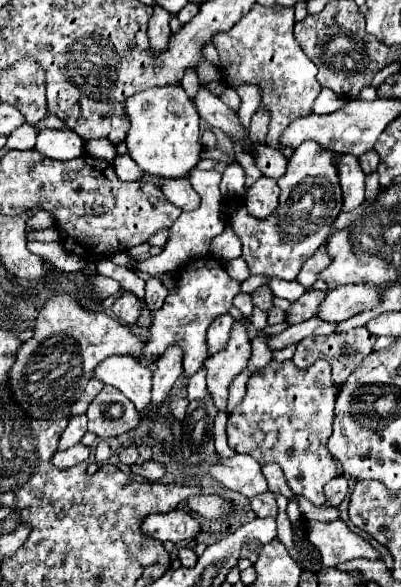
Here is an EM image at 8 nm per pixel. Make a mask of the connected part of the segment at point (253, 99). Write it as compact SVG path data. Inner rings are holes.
M240 85L235 91L241 97L241 107L237 111L237 119L245 131L245 137L249 137L249 123L251 123L253 113L259 107L259 89L255 85Z

